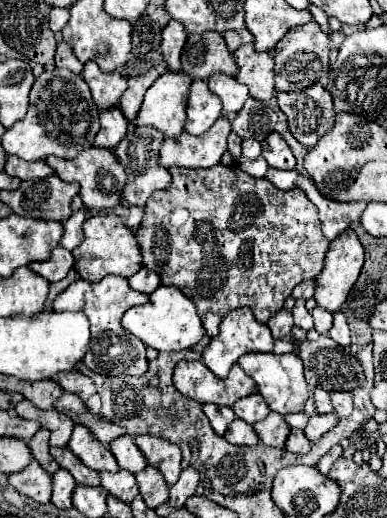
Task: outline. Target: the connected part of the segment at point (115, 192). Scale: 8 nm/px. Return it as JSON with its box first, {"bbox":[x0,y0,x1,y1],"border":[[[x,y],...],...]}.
{"bbox":[46,147,126,209],"border":[[[88,147],[82,151],[72,161],[58,159],[58,157],[48,157],[46,163],[56,171],[56,175],[64,181],[76,181],[80,185],[80,197],[88,209],[112,209],[122,201],[122,191],[126,185],[126,173],[122,163],[118,163],[118,157],[110,149],[98,149],[98,147]]]}

